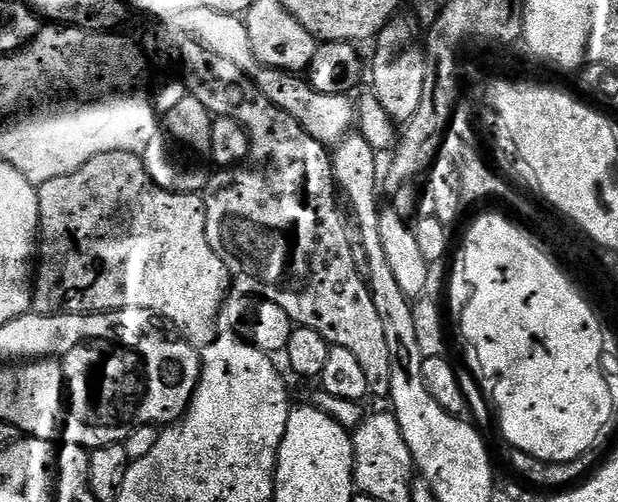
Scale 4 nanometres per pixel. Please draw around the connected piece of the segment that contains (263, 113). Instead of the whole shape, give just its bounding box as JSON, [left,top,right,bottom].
[180,39,392,398]

